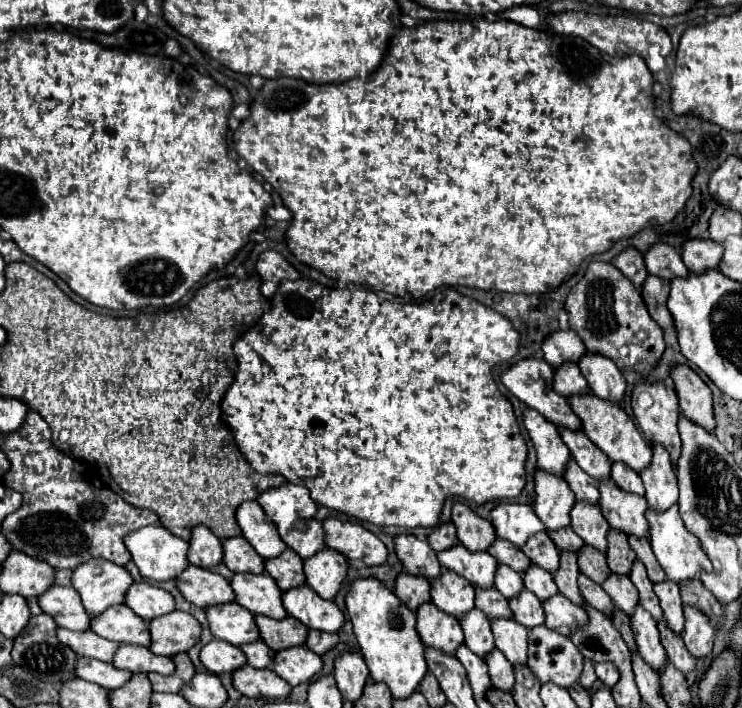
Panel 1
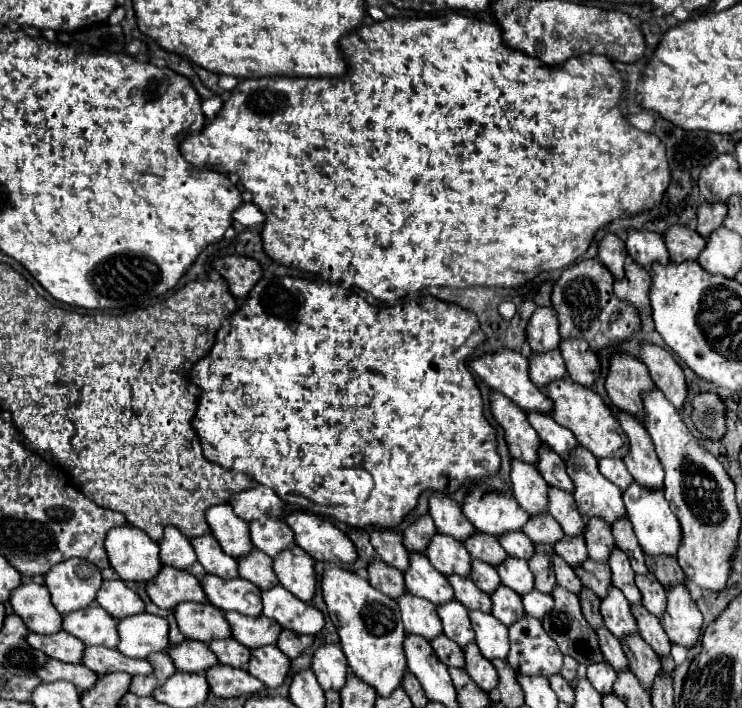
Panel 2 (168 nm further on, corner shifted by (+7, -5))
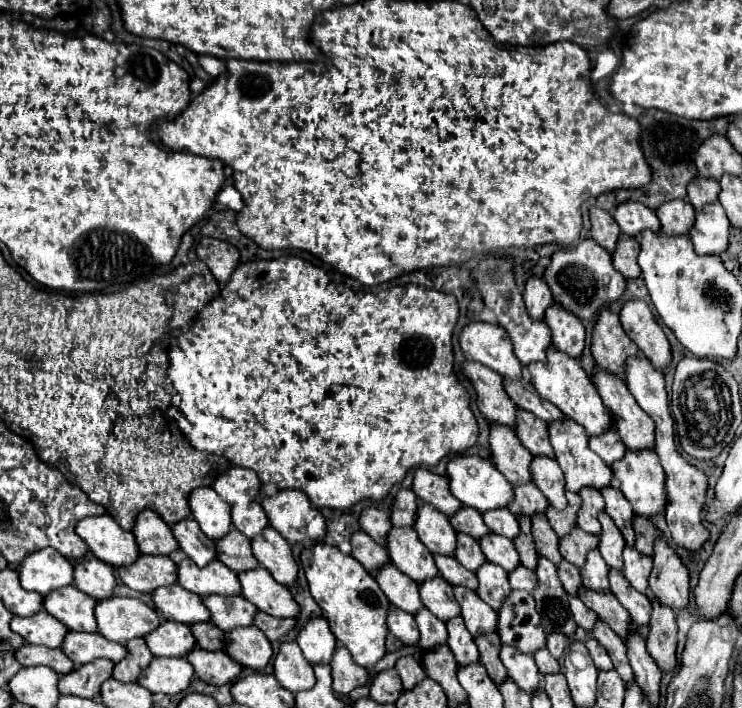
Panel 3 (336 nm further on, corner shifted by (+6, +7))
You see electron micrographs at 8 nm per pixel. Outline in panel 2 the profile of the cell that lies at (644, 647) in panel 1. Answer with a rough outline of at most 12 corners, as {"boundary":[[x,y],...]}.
{"boundary":[[618,588],[602,598],[600,612],[618,640],[638,634],[638,622]]}

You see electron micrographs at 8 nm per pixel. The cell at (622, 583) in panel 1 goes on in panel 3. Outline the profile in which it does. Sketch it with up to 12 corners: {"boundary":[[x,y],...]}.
{"boundary":[[575,526],[559,538],[561,556],[575,566],[585,562],[597,536]]}

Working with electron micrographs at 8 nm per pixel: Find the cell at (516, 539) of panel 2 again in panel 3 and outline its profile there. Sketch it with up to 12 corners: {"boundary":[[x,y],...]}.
{"boundary":[[507,508],[483,512],[491,532],[515,538],[517,516]]}

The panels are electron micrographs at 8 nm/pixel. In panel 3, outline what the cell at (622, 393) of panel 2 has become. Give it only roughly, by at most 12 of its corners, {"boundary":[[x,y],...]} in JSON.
{"boundary":[[601,308],[591,334],[595,362],[621,376],[637,344],[619,316]]}

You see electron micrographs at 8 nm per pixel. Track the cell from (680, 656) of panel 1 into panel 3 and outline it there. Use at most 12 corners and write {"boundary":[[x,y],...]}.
{"boundary":[[609,568],[609,586],[637,624],[649,622],[649,598],[619,570]]}

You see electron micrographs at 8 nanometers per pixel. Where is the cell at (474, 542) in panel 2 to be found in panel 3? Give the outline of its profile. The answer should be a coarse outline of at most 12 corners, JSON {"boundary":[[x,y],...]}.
{"boundary":[[461,506],[449,518],[457,532],[475,540],[489,534],[481,514]]}

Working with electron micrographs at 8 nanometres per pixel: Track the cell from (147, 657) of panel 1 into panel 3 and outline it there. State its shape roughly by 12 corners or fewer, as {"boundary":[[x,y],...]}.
{"boundary":[[67,632],[61,650],[75,666],[95,658],[111,662],[125,646],[101,634]]}

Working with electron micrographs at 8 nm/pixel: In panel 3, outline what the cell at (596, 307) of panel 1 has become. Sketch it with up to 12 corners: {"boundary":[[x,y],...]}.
{"boundary":[[591,238],[555,252],[543,278],[581,320],[625,292]]}

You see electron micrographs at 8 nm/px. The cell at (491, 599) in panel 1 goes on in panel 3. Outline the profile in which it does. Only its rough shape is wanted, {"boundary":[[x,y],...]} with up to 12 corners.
{"boundary":[[435,554],[439,574],[455,586],[475,590],[477,578],[453,556]]}

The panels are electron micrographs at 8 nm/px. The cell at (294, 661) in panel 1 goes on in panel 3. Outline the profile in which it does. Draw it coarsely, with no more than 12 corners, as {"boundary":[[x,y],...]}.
{"boundary":[[257,628],[225,632],[225,652],[245,668],[263,670],[271,644]]}

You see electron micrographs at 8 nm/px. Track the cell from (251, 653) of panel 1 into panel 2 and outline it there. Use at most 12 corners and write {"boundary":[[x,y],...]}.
{"boundary":[[212,640],[220,664],[248,668],[252,650],[238,640]]}

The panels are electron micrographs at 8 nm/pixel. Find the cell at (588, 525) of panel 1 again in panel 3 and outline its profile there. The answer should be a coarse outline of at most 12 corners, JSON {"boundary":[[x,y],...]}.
{"boundary":[[533,456],[529,472],[547,502],[565,508],[565,478],[549,456]]}

